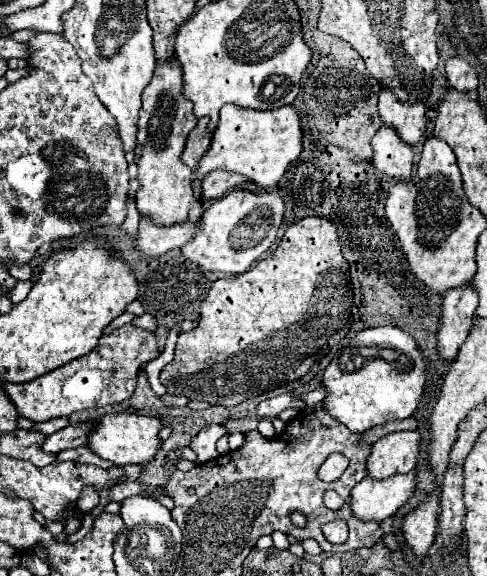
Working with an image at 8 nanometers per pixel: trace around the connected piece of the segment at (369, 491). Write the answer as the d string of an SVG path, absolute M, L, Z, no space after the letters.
M416 472L394 474L384 480L364 478L352 490L352 510L366 522L382 522L394 516L416 492Z

